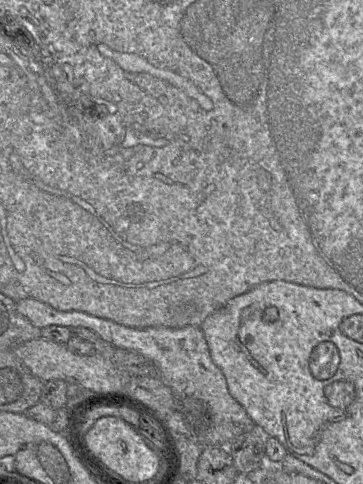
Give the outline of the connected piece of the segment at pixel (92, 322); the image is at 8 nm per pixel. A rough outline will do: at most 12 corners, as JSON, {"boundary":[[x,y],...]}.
{"boundary":[[16,301],[39,329],[85,327],[152,361],[201,446],[257,429],[200,327],[132,328]]}

